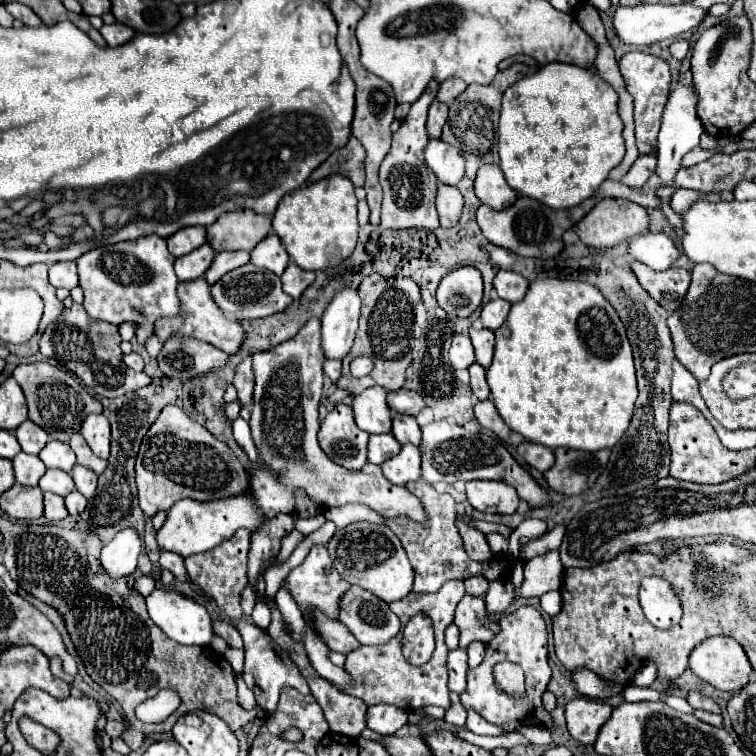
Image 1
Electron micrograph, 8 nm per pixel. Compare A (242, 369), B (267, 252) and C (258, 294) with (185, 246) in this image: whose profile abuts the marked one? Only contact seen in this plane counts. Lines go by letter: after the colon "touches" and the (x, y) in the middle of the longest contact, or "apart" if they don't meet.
A: apart
B: apart
C: apart

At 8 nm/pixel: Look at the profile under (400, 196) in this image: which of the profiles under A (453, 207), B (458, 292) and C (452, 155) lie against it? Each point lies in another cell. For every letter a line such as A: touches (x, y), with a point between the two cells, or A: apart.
A: touches (435, 204)
B: apart
C: touches (426, 162)

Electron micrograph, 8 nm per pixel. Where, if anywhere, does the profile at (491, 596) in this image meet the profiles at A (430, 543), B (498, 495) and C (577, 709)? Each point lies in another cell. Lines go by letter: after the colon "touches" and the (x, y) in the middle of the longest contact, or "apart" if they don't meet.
A: touches (501, 580)
B: apart
C: apart

